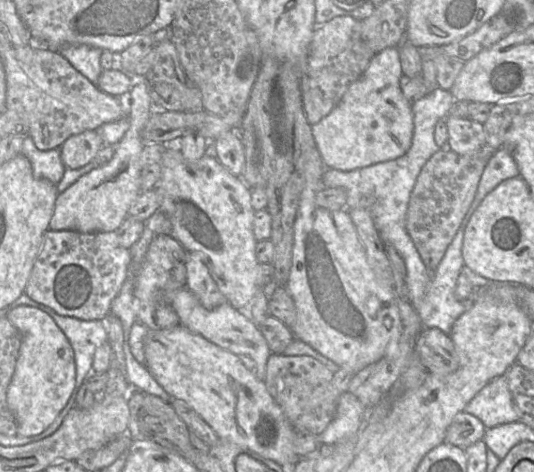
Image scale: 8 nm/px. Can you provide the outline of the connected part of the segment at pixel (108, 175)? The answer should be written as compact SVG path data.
M145 77L130 89L131 95L128 120L130 126L122 139L115 145L112 159L81 176L65 191L60 192L55 202L49 230L70 230L79 233L113 232L118 229L128 211L141 192L141 154L144 148L142 132L155 107L148 92Z

